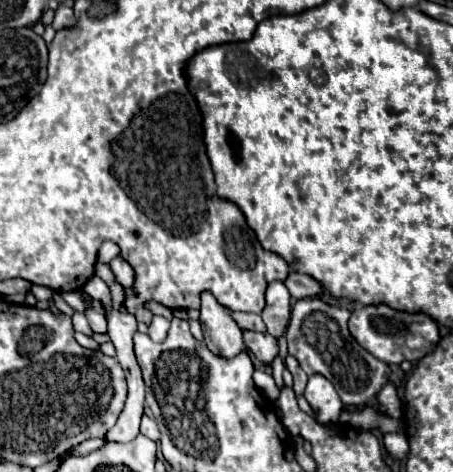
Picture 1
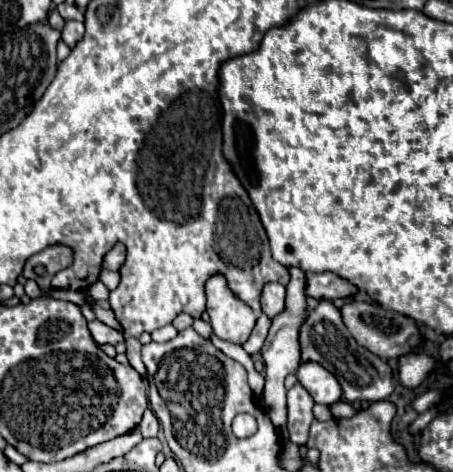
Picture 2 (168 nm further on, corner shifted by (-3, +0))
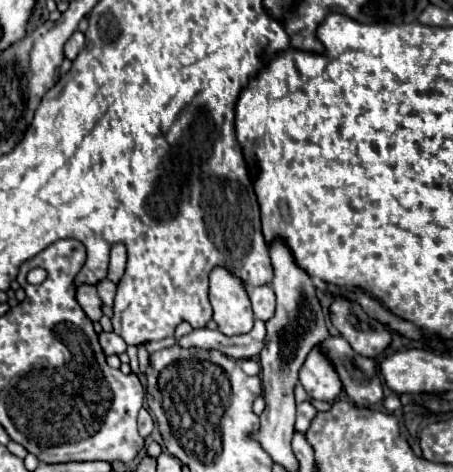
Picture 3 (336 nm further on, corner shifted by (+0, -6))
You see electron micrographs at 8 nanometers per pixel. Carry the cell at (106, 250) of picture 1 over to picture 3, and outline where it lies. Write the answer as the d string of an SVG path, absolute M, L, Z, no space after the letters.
M115 243L111 247L111 261L109 261L109 279L113 283L119 283L119 279L125 273L125 265L127 265L127 249L123 243Z

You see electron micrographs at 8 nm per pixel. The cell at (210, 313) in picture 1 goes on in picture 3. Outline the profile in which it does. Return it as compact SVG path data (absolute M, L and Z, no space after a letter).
M215 267L209 275L209 299L213 305L213 321L223 335L243 335L253 327L253 311L245 291L245 283L227 271Z

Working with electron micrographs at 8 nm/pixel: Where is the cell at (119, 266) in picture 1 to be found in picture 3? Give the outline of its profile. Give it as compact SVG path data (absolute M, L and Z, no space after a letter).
M103 279L97 283L97 291L99 291L99 297L103 299L103 305L107 307L113 307L113 299L115 299L115 291L117 291L117 285L111 283L109 279Z

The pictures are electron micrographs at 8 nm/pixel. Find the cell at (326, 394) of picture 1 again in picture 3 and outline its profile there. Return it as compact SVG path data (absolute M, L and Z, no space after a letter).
M319 345L311 349L307 355L301 371L299 371L299 381L305 387L307 395L319 401L333 403L333 399L341 393L341 383L335 367L323 359L323 351L319 351Z

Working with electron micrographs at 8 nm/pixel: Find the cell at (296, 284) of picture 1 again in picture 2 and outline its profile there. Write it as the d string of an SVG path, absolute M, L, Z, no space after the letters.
M308 273L306 275L306 295L314 299L346 299L356 293L356 287L342 281L334 273Z

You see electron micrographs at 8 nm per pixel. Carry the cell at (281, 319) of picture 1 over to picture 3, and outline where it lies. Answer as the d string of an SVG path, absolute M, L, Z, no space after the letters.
M261 285L261 287L249 287L249 299L253 305L253 313L257 319L267 321L273 317L275 313L275 293L271 291L269 285Z

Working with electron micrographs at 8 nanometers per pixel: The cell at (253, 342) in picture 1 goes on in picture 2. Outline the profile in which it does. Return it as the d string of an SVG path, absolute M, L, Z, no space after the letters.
M290 267L290 283L286 291L286 311L276 315L272 319L270 333L262 345L260 355L264 357L264 371L266 371L266 387L264 387L264 405L268 405L268 415L272 423L276 425L278 433L282 439L288 439L286 433L286 389L284 389L284 379L290 373L296 373L298 363L300 363L300 347L298 347L298 329L306 317L306 295L304 295L304 285L306 285L306 273L298 267Z

